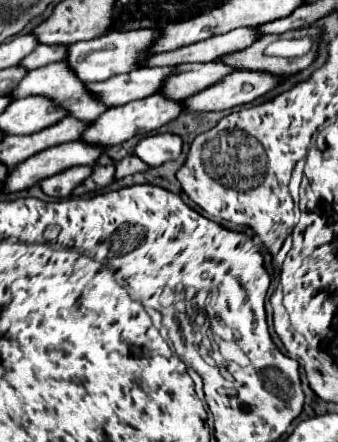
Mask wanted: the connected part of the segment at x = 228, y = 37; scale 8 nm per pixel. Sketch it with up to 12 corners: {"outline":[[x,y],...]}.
{"outline":[[256,28],[200,40],[190,46],[150,56],[152,66],[210,62],[248,48],[258,40]]}

